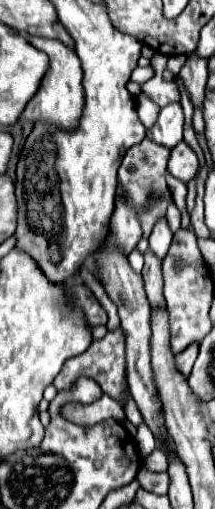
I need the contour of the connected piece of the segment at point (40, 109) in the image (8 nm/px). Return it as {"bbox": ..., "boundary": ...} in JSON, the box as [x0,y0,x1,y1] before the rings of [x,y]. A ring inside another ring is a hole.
{"bbox":[22,36,84,130],"boundary":[[[28,36],[28,42],[46,52],[50,58],[50,66],[46,76],[40,82],[38,92],[34,94],[34,98],[28,102],[22,120],[46,120],[46,122],[54,122],[56,126],[70,130],[78,124],[78,118],[82,114],[82,106],[84,106],[84,90],[82,90],[82,68],[80,68],[80,60],[76,56],[74,50],[70,50],[66,44],[62,44],[60,40],[52,40],[52,38],[42,38],[42,36]]]}

